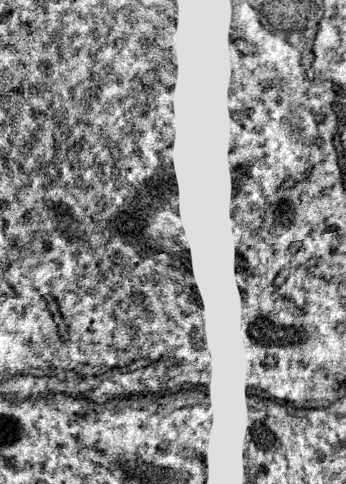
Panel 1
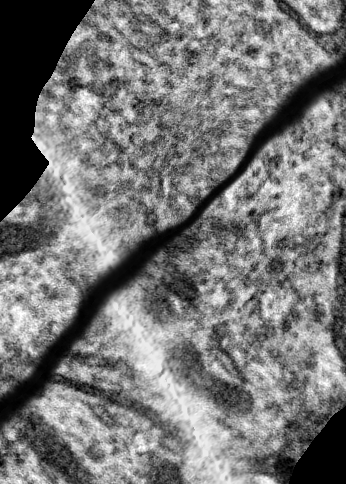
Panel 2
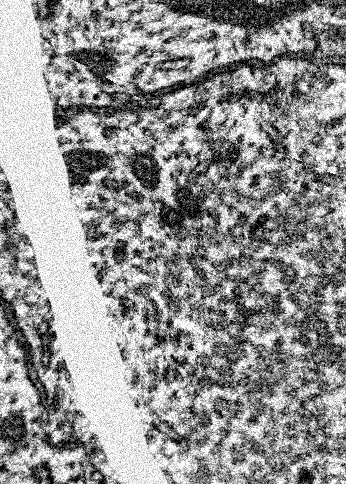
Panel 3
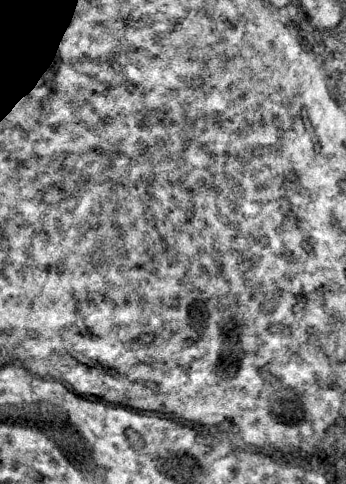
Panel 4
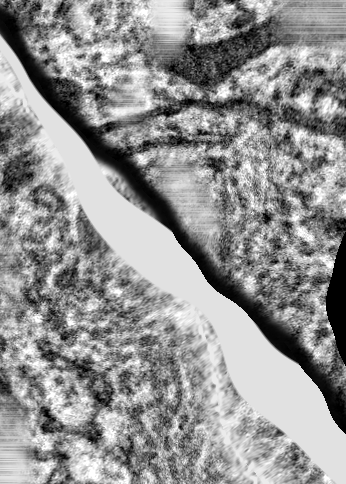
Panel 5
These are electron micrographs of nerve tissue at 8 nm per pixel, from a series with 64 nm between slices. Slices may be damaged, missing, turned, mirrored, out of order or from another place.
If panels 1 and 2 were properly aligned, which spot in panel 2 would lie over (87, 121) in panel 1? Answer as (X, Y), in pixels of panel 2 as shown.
(201, 153)

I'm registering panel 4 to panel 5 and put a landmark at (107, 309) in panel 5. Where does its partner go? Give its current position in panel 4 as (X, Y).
(247, 263)

